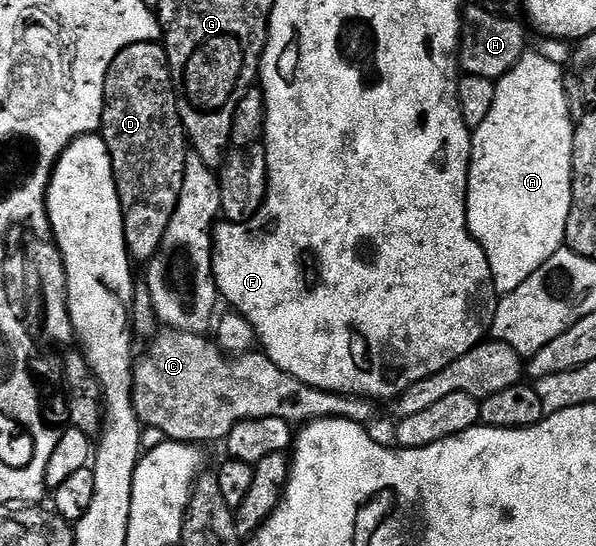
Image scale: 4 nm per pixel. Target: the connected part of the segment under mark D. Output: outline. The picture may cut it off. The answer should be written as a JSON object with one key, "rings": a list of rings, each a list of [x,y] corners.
{"rings":[[[141,42],[125,46],[125,50],[113,58],[113,66],[109,66],[109,74],[105,78],[101,135],[113,162],[127,252],[132,261],[150,262],[160,255],[159,247],[162,249],[167,239],[167,227],[181,198],[181,182],[185,182],[185,162],[189,155],[187,132],[183,129],[179,113],[179,98],[175,95],[167,50],[162,43]]]}

